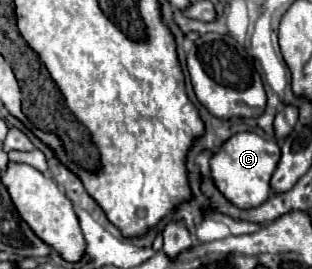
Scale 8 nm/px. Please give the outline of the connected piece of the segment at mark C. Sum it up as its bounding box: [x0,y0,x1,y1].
[209,132,281,208]

